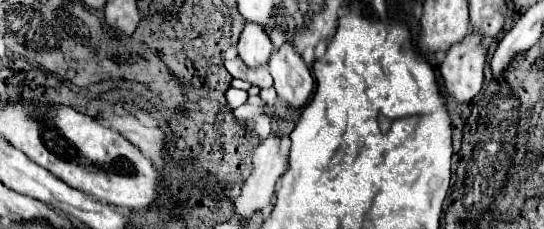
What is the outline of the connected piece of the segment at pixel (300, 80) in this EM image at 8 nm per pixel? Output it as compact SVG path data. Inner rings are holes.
M286 42L280 50L272 52L268 64L278 96L288 108L300 110L308 102L314 88L314 80L302 58L296 54L292 44Z

